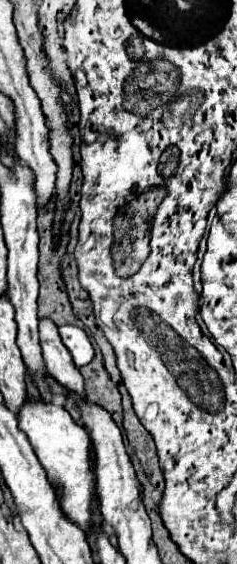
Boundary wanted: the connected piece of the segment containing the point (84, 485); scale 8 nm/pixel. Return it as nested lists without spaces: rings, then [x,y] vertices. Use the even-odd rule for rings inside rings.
[[[27,400],[23,412],[19,412],[19,428],[27,434],[37,458],[41,460],[47,478],[55,486],[63,486],[61,508],[69,520],[77,522],[83,530],[91,524],[91,500],[95,494],[95,472],[91,468],[91,440],[85,428],[79,428],[67,410],[57,404],[39,404],[39,400]]]

